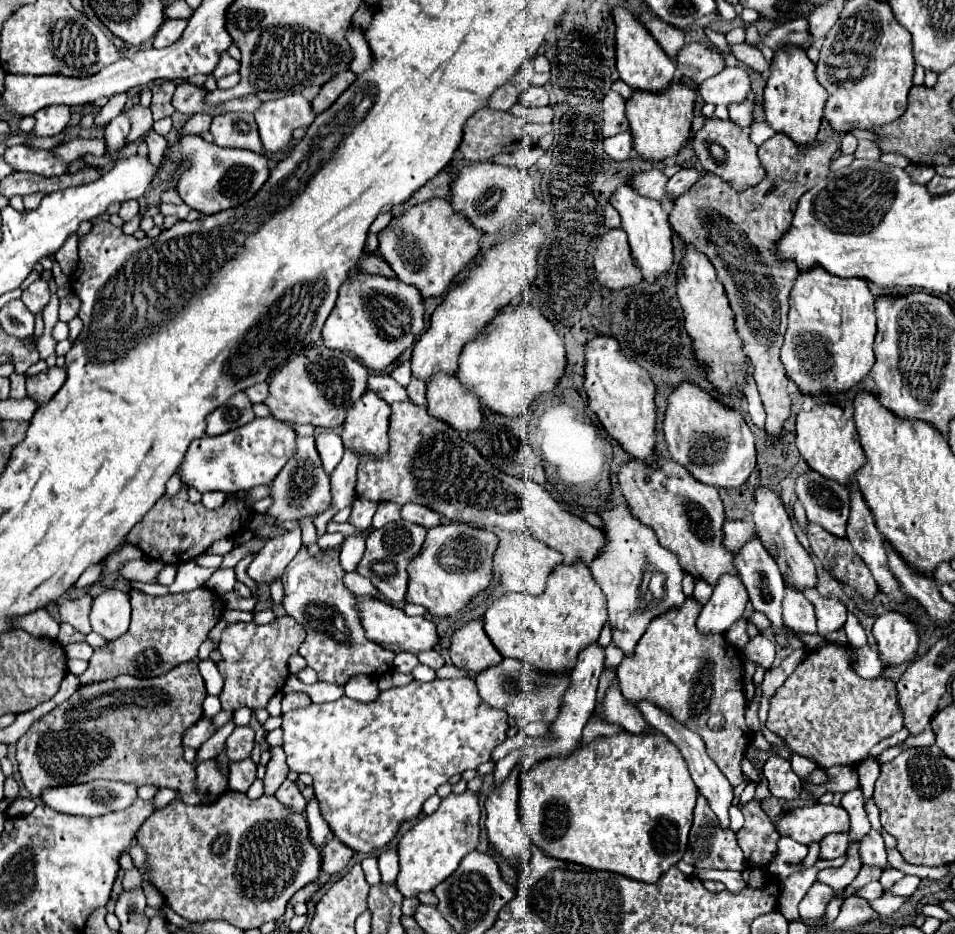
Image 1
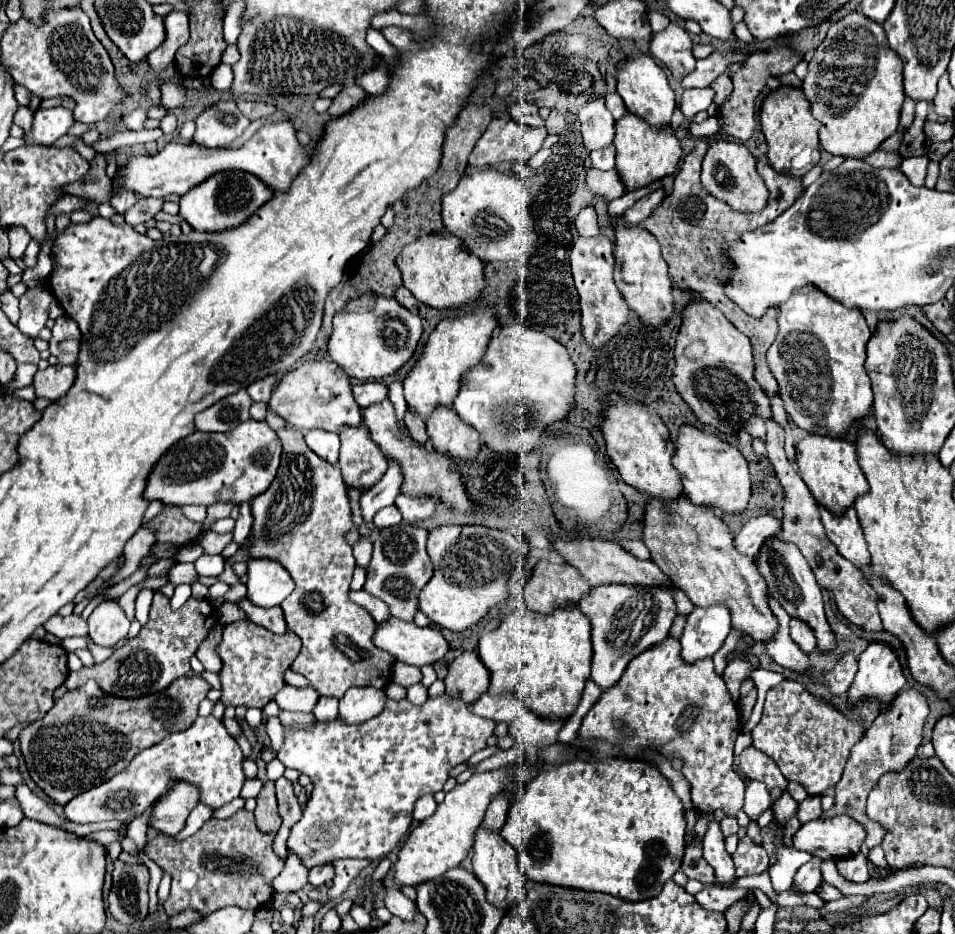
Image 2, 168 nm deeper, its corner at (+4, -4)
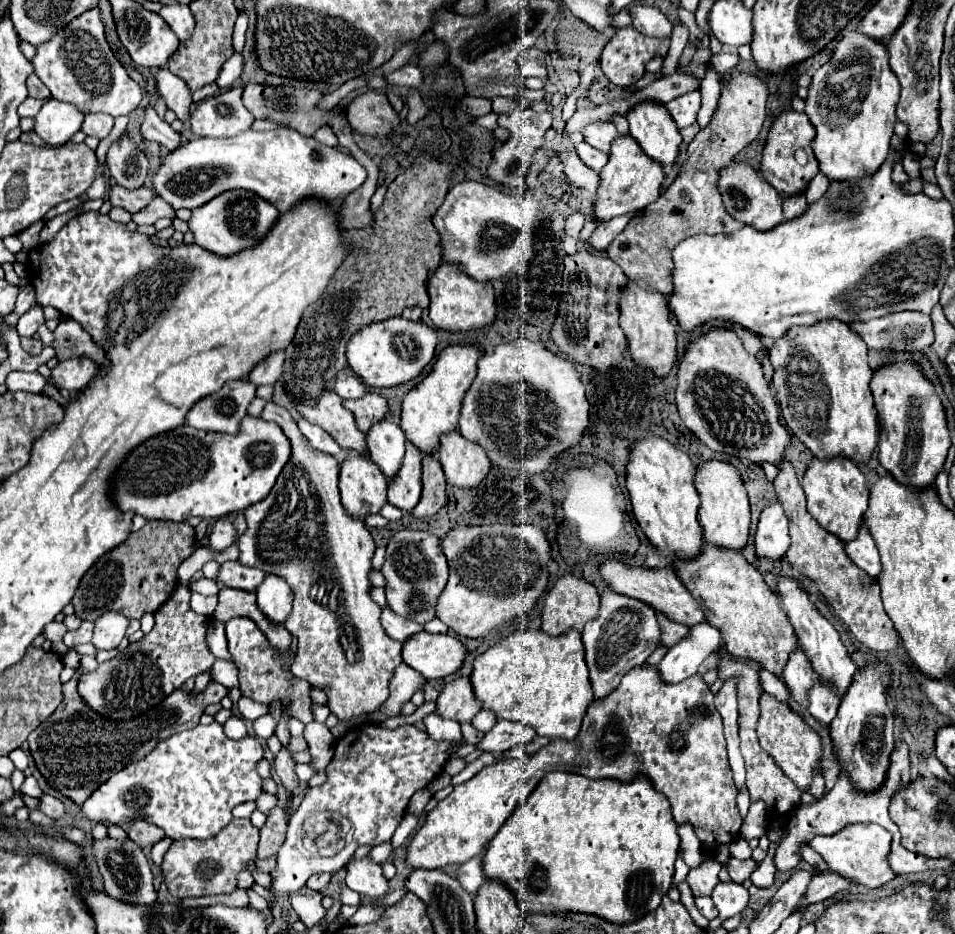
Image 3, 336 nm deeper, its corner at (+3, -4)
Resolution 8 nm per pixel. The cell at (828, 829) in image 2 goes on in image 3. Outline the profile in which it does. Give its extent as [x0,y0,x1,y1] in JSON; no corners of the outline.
[811,824,895,888]

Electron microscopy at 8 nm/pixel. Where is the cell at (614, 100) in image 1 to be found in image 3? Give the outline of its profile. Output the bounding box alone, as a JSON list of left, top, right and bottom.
[583,122,617,152]

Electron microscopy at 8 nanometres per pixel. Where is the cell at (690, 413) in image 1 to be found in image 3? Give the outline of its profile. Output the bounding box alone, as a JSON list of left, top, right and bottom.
[695,460,751,550]

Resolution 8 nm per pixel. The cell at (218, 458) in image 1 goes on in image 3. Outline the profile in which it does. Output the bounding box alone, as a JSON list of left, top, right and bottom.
[111,416,291,522]

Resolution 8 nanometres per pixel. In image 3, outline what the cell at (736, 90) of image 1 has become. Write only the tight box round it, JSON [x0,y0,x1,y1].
[665,90,701,130]

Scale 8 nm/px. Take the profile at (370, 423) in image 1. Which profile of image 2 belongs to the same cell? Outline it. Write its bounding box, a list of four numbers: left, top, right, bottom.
[338,426,388,490]

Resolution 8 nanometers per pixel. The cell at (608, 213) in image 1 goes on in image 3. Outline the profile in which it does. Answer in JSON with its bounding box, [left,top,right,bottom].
[565,212,585,238]

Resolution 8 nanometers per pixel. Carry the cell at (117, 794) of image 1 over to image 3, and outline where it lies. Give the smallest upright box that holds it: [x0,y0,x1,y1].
[81,722,265,840]

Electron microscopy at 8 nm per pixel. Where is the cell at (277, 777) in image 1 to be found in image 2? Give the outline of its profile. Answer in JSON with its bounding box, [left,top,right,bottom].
[254,782,280,832]

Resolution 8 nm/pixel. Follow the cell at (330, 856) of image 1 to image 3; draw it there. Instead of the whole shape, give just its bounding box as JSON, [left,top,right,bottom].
[307,874,331,892]

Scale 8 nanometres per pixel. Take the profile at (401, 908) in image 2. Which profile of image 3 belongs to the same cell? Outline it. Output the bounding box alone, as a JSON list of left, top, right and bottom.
[347,856,389,898]

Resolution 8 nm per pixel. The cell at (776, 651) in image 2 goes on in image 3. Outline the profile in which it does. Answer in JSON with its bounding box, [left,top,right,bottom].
[809,678,839,726]

